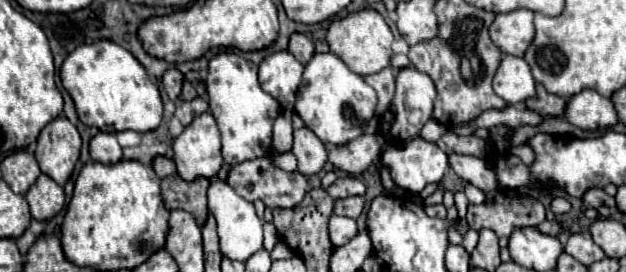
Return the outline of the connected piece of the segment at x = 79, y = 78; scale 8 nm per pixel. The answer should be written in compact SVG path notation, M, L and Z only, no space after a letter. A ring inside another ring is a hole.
M111 40L77 46L61 66L61 84L71 94L79 120L87 126L97 126L101 132L149 132L155 130L163 116L159 88L147 76L147 70L131 52Z

